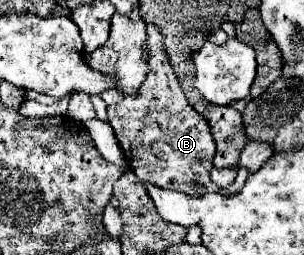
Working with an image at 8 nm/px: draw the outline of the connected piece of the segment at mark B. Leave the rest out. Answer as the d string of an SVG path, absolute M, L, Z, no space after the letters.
M152 23L146 27L148 51L152 51L152 55L148 55L148 75L136 97L126 97L126 101L108 107L108 123L112 125L120 147L126 153L130 171L142 183L152 183L160 189L172 189L192 197L218 191L220 187L210 181L216 145L212 133L208 131L208 123L188 103L164 49L160 29Z

